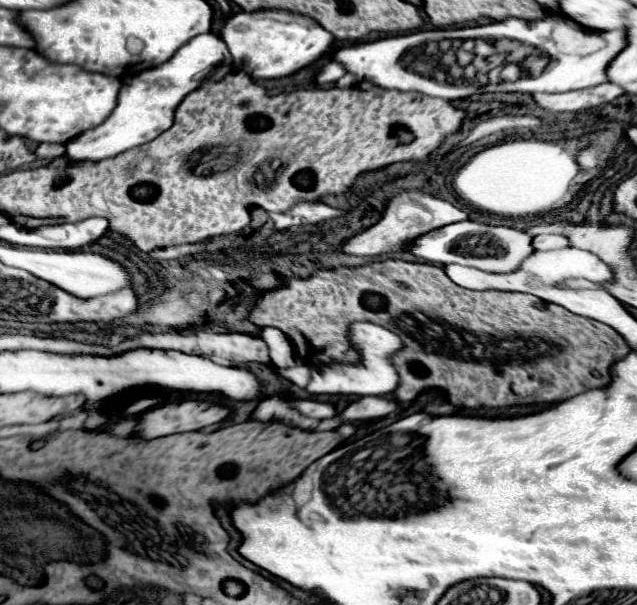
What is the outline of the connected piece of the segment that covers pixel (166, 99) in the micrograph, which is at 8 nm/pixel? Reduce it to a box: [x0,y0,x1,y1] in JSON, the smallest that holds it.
[66,33,233,161]

